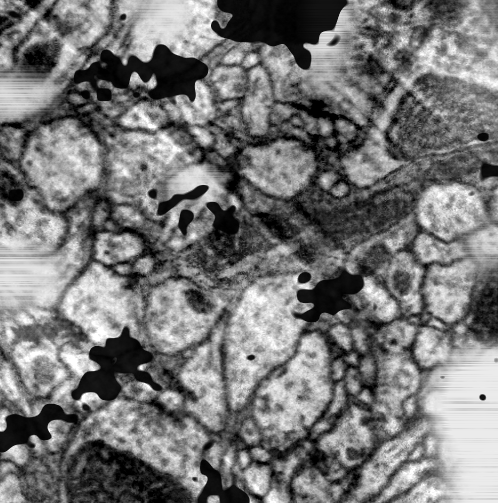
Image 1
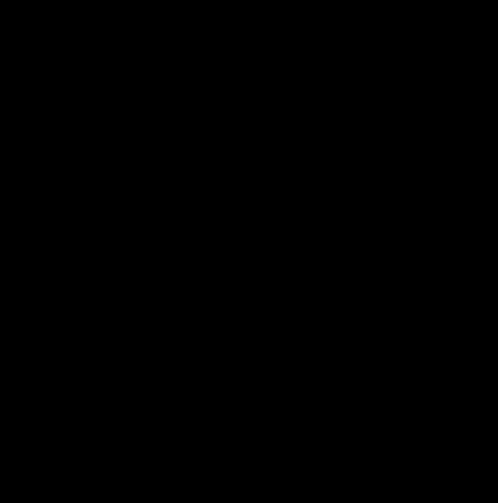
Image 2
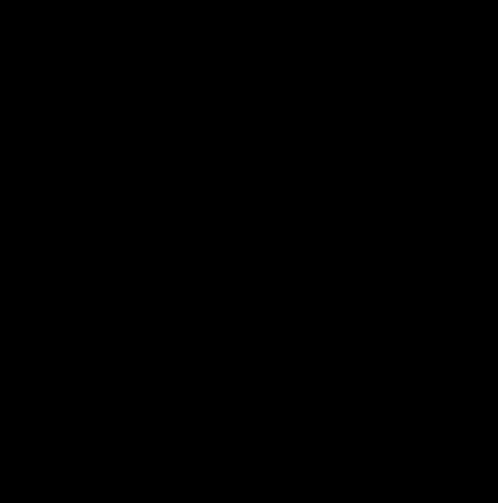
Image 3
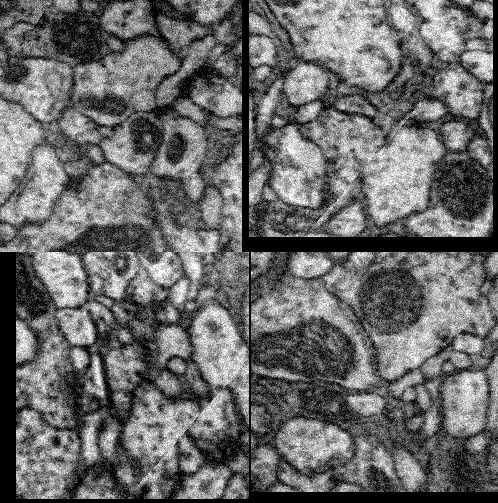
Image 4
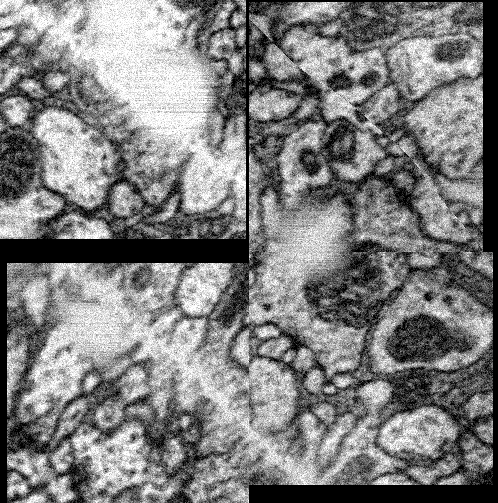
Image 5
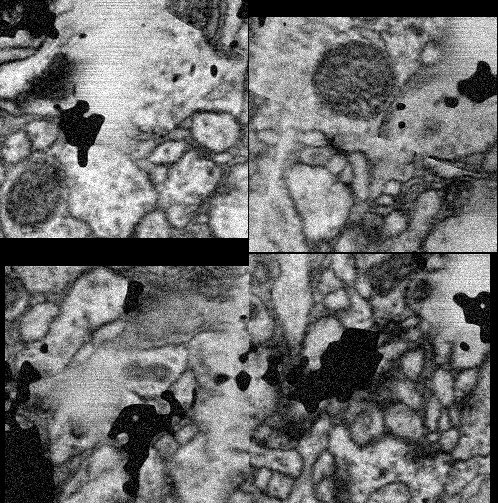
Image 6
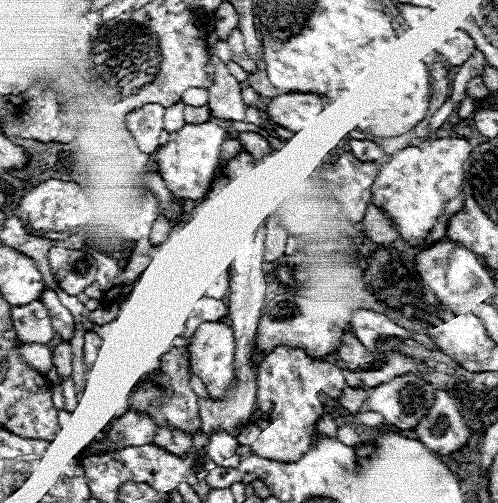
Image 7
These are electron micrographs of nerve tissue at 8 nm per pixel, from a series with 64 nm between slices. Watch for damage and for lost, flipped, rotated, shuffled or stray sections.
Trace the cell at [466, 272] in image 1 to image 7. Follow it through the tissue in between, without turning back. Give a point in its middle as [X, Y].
[17, 278]

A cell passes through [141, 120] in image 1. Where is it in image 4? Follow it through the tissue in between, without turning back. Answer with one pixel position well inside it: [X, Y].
[356, 105]

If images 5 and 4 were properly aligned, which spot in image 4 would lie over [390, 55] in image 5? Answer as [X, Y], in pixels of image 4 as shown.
[65, 77]

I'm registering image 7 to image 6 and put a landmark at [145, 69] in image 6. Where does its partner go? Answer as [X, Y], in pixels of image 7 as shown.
[370, 46]

